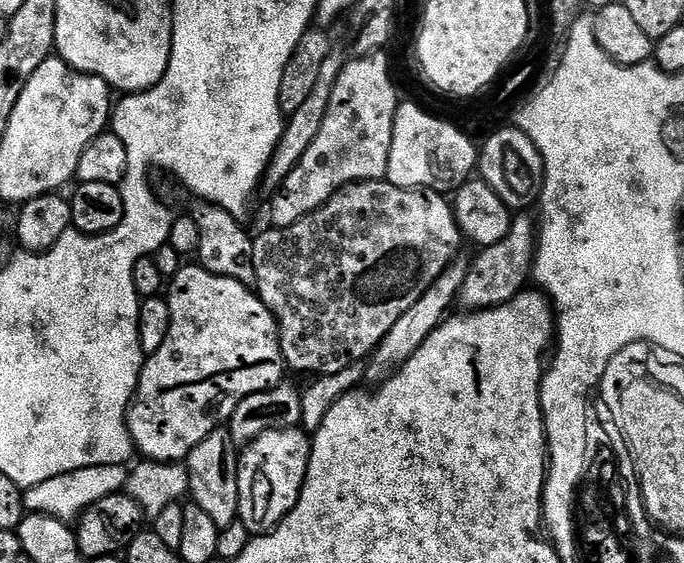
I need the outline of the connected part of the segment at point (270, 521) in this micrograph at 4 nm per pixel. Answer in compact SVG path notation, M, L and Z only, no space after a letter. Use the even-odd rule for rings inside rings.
M295 427L264 431L241 449L242 454L236 460L237 521L248 533L263 534L271 531L297 504L311 452L309 435L301 430Z

